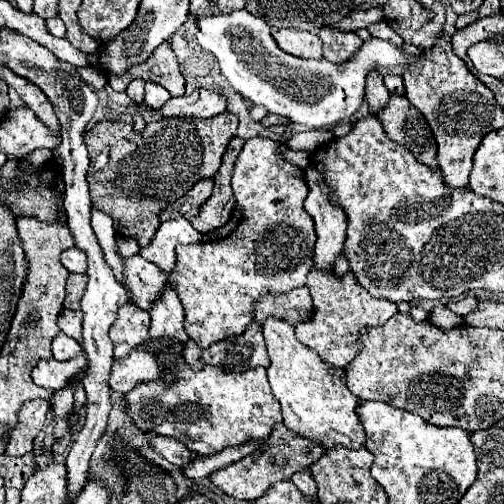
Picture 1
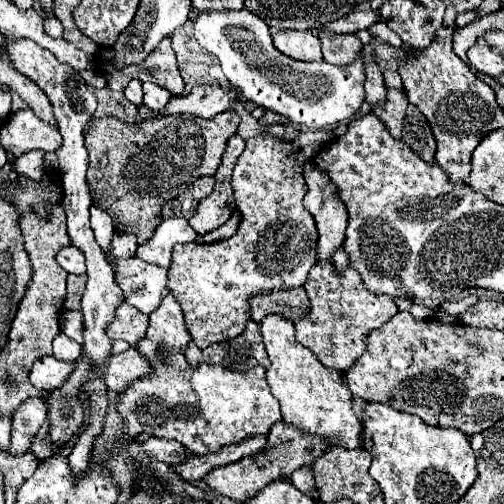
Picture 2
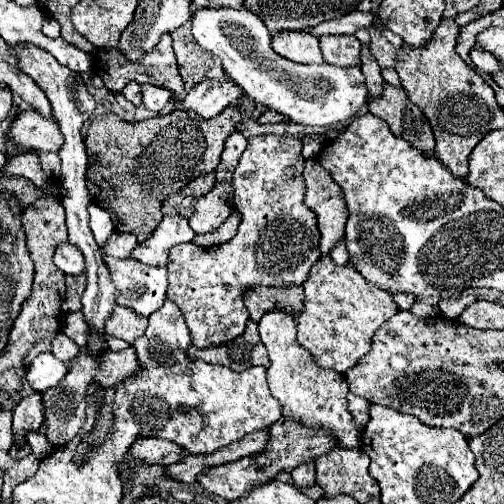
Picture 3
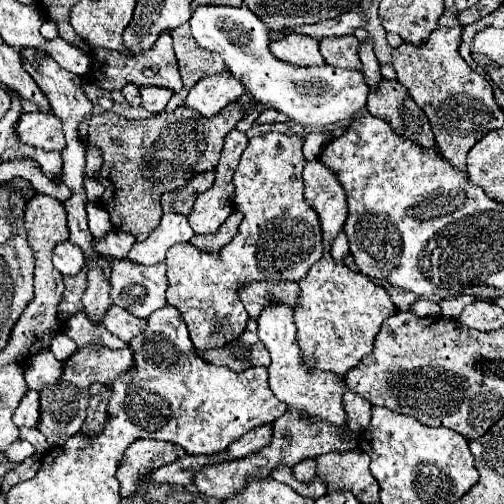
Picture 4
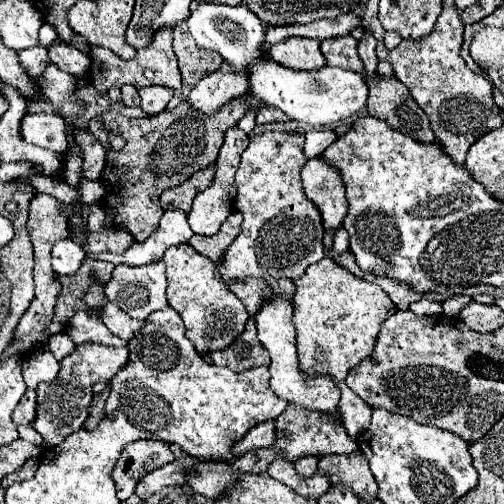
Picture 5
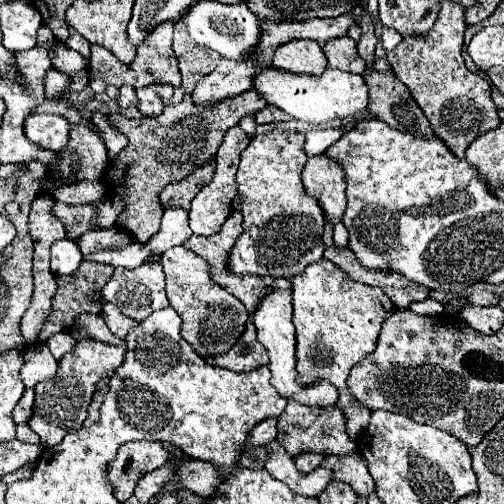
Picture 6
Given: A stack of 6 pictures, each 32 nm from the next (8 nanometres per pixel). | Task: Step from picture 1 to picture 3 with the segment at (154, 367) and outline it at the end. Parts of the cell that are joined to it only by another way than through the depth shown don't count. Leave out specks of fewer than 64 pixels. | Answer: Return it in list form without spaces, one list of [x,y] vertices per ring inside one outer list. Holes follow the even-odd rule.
[[[86,348],[80,350],[80,356],[76,356],[76,360],[72,360],[68,364],[68,376],[64,376],[64,380],[56,386],[56,388],[48,388],[42,392],[42,400],[44,400],[44,424],[42,424],[42,432],[46,434],[48,442],[52,446],[64,446],[68,440],[72,440],[84,424],[86,418],[86,390],[90,386],[90,382],[98,382],[100,386],[108,386],[114,388],[120,380],[124,380],[126,376],[132,376],[134,372],[140,372],[140,364],[136,358],[136,352],[130,348],[114,352],[108,350],[104,352],[104,356],[100,356],[100,360],[96,360],[96,356],[92,356]]]

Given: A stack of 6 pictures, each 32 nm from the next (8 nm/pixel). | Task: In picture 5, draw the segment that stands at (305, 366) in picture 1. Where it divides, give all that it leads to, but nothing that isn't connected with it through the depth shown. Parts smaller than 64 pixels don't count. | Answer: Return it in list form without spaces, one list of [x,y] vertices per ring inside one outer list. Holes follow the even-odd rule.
[[[276,296],[262,304],[262,308],[256,312],[256,328],[258,328],[258,340],[270,354],[270,386],[274,392],[292,404],[318,410],[322,414],[336,414],[338,412],[338,400],[340,390],[328,376],[314,376],[310,380],[304,380],[306,376],[298,370],[298,356],[296,356],[296,329],[292,322],[293,305],[290,298]]]

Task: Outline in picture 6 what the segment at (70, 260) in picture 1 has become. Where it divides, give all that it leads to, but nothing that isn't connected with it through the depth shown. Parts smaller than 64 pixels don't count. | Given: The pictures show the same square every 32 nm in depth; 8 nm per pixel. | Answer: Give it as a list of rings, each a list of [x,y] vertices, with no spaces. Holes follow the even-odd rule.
[[[58,240],[56,244],[52,244],[52,260],[50,260],[50,268],[54,274],[72,274],[76,272],[76,268],[82,262],[82,252],[78,250],[74,240]]]

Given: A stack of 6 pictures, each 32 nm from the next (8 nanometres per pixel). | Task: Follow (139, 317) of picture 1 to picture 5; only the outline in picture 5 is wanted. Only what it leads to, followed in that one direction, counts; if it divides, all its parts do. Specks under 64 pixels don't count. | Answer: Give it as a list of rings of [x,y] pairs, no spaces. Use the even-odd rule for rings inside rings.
[[[108,302],[106,306],[104,306],[104,310],[106,310],[106,320],[104,320],[104,324],[108,326],[108,330],[114,334],[114,336],[118,336],[118,338],[122,338],[122,340],[130,340],[140,328],[142,328],[142,322],[140,320],[134,320],[134,318],[130,318],[130,316],[126,316],[126,312],[122,312],[116,304],[112,304],[112,302]]]

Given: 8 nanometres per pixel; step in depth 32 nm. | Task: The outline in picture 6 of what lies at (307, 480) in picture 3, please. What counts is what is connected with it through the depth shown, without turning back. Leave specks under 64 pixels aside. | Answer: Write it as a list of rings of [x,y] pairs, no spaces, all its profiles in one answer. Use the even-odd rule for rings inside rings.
[[[302,452],[300,456],[294,458],[296,460],[296,468],[300,468],[300,472],[312,472],[316,466],[322,464],[324,454],[316,454],[316,452]]]

